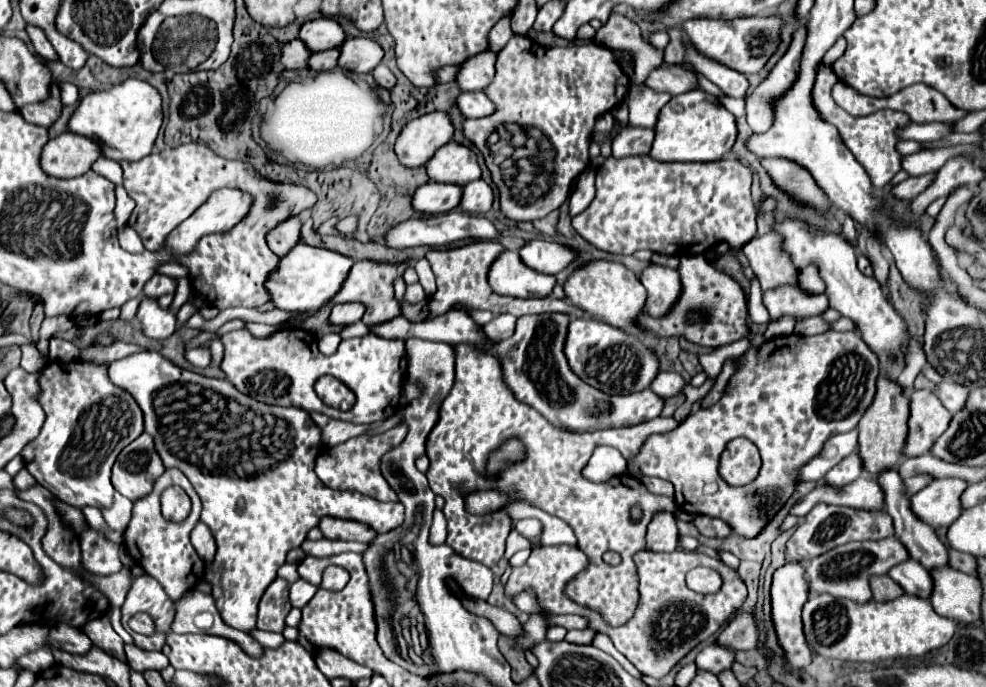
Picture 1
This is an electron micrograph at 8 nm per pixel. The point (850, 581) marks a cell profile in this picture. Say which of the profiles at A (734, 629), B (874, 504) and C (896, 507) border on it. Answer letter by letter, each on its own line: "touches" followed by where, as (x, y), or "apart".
A: apart
B: apart
C: touches (902, 544)

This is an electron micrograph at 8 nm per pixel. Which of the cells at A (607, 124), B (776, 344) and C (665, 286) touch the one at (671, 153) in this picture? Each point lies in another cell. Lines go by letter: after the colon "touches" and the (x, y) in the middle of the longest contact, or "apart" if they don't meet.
A: apart
B: apart
C: apart

